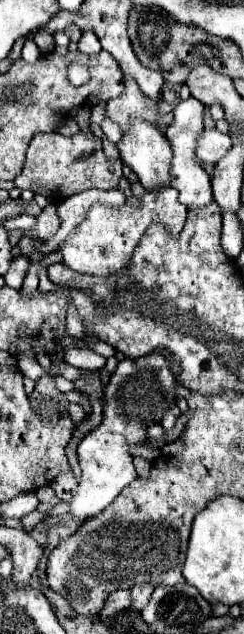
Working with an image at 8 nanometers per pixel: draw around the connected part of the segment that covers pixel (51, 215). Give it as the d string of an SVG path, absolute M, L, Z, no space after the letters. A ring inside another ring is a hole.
M48 202L48 206L38 216L38 226L32 228L32 230L24 230L24 234L36 236L40 240L48 240L50 236L54 236L58 226L60 226L60 218L58 218L58 212L56 212L56 204Z

